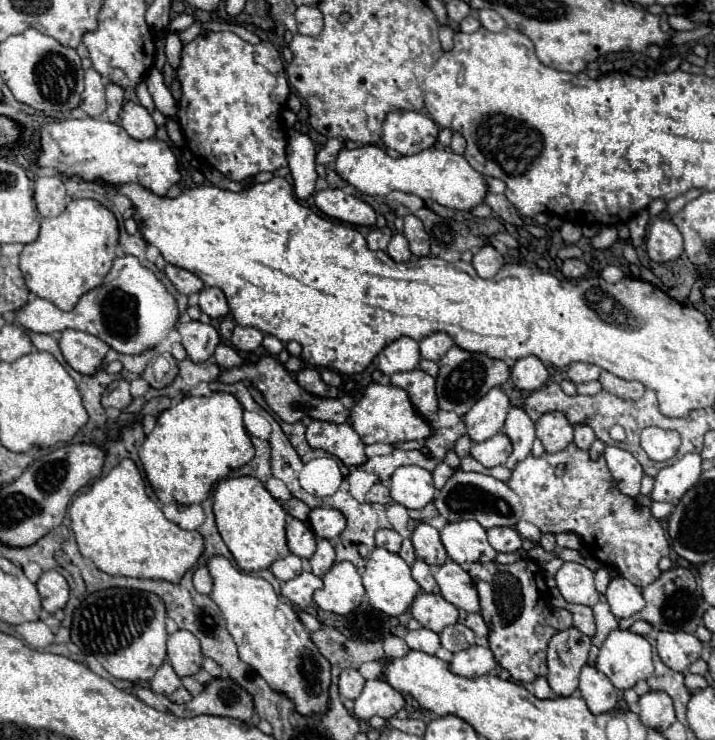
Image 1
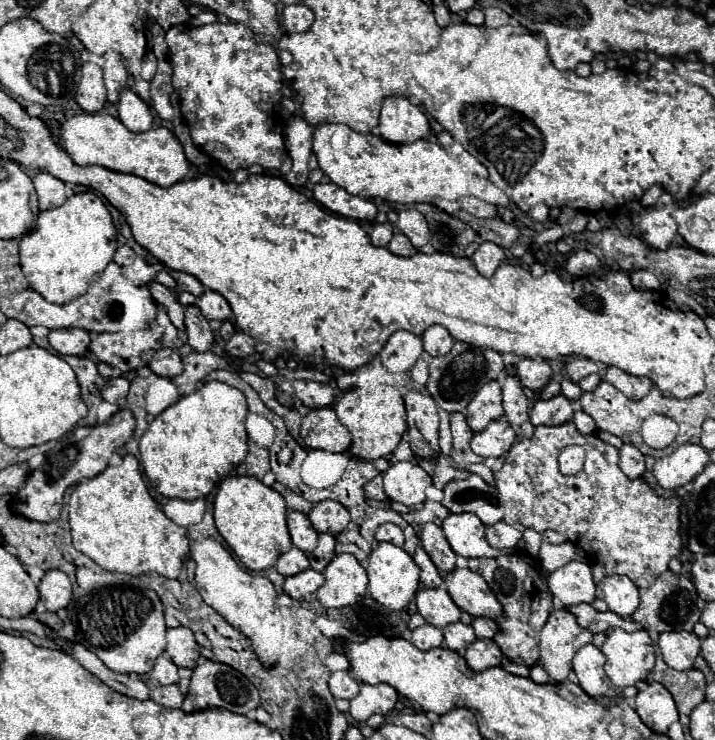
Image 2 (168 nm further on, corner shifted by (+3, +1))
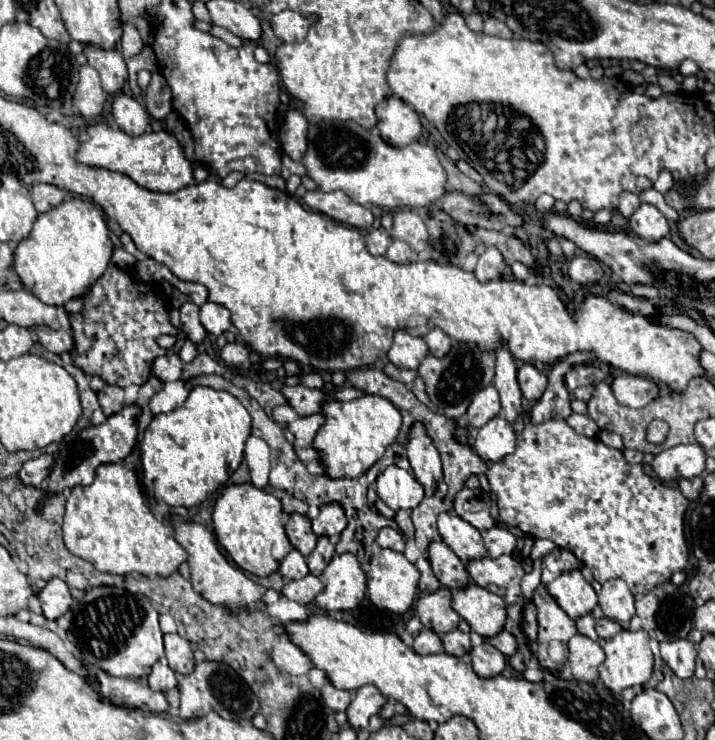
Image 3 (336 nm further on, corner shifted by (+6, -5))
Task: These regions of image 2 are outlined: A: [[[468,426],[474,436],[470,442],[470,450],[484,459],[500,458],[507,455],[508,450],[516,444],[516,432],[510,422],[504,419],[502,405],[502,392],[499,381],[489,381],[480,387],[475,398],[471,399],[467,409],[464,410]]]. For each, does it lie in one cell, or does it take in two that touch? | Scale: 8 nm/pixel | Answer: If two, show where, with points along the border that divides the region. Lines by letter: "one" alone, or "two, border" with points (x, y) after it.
A: two, border (502, 418), (491, 421), (481, 431), (474, 433)

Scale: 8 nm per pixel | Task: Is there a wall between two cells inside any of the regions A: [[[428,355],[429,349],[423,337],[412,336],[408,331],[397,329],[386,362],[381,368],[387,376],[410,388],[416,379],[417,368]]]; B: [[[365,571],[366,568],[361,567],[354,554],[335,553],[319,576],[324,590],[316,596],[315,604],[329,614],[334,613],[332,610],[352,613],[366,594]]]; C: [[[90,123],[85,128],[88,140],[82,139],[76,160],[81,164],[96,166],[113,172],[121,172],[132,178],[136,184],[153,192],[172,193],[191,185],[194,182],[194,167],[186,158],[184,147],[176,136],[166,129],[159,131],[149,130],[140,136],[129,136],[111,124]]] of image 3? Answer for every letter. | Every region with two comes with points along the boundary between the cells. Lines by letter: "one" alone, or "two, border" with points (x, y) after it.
A: two, border (386, 362), (388, 361), (396, 367), (416, 371)
B: one
C: one

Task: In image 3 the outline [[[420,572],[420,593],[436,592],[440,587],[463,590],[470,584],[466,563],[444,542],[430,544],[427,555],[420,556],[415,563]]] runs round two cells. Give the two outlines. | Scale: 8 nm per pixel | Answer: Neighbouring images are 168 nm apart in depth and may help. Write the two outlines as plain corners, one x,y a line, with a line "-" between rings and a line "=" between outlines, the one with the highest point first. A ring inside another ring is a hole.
444,542
430,544
427,558
441,587
463,590
470,584
466,563
462,562
=
427,555
420,556
415,563
416,569
420,572
421,578
419,581
420,593
432,593
436,592
441,587
440,582
436,579
434,572
432,571
430,561

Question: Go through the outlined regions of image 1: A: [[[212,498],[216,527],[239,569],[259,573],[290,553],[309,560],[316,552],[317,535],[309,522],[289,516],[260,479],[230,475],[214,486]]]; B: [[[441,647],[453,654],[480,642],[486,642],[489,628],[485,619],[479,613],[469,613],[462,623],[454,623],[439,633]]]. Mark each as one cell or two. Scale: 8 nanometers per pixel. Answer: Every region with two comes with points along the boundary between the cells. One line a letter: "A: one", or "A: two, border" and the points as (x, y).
A: two, border (288, 515), (285, 522), (285, 537), (287, 547), (291, 552)
B: two, border (463, 621), (476, 635), (478, 641)

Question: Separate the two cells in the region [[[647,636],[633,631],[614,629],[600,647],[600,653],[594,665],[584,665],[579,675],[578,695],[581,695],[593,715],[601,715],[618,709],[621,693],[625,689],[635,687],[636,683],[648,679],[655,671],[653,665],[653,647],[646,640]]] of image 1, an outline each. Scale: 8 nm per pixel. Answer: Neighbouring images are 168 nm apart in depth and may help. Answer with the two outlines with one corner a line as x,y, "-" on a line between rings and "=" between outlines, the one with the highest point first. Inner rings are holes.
614,629
600,647
600,653
595,664
603,675
606,675
612,685
622,693
625,689
635,687
636,683
648,679
655,671
653,665
653,647
646,640
647,636
638,635
633,631
=
586,664
580,670
578,695
584,698
590,712
597,716
618,709
618,699
621,703
620,691
594,665

